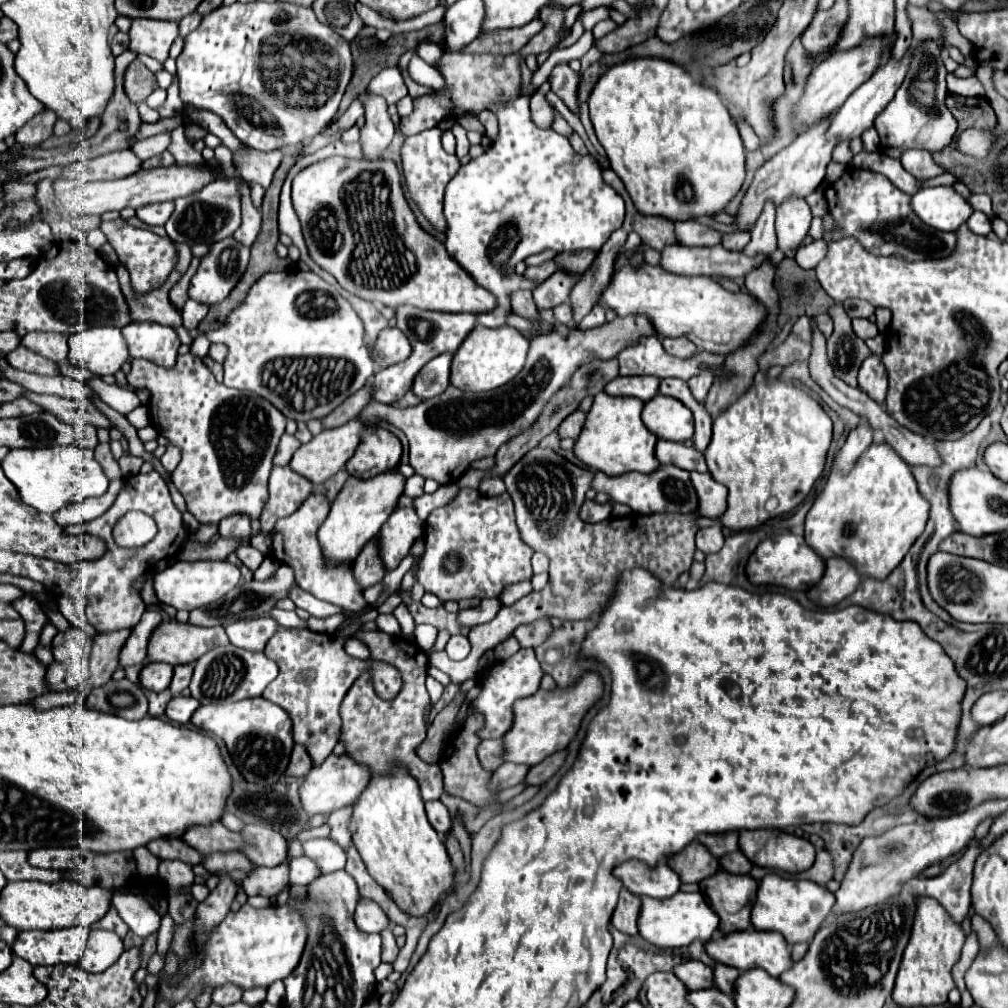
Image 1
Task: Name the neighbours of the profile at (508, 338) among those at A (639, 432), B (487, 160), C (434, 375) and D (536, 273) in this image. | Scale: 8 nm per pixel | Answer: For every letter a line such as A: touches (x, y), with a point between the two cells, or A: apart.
A: apart
B: touches (490, 327)
C: touches (450, 369)
D: apart

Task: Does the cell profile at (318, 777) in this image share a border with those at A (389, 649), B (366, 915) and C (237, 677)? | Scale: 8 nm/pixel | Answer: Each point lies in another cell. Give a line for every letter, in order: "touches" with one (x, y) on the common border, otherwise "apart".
A: touches (356, 762)
B: apart
C: apart

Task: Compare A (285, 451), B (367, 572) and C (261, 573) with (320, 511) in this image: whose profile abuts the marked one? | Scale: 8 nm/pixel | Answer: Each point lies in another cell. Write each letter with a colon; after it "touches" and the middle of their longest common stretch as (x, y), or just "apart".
A: apart
B: touches (354, 577)
C: touches (275, 557)

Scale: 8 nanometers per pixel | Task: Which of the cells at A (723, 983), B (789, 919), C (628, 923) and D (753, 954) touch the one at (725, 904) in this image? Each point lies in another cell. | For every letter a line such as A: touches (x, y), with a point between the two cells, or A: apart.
A: apart
B: touches (753, 903)
C: apart
D: touches (736, 931)

